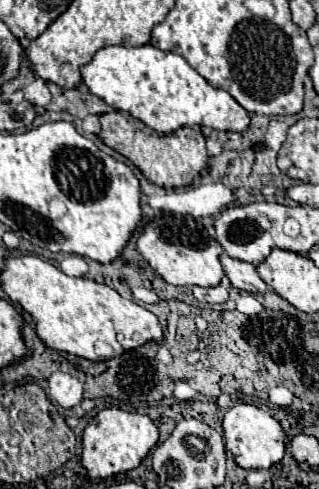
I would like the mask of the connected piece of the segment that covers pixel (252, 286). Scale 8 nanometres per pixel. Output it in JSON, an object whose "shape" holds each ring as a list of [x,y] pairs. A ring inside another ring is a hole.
{"shape":[[[226,253],[220,257],[220,261],[222,261],[222,267],[226,271],[226,277],[230,279],[230,283],[234,287],[244,289],[244,291],[254,293],[254,295],[264,295],[268,291],[268,285],[260,279],[254,265],[240,261],[240,259],[232,259]]]}

